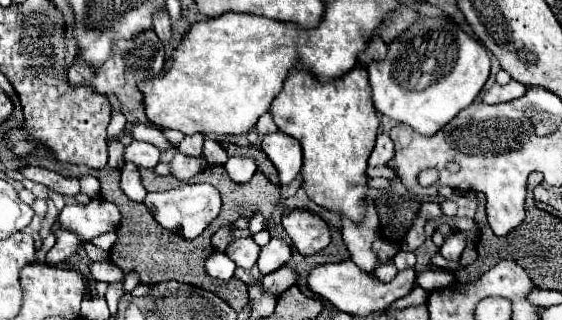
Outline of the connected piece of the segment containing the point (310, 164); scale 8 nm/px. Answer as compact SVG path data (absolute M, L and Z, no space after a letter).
M362 63L342 77L320 83L310 71L292 69L284 89L272 101L272 119L280 131L300 141L304 151L304 189L306 195L340 215L360 223L368 193L366 167L378 133L378 117L372 103L368 71Z

